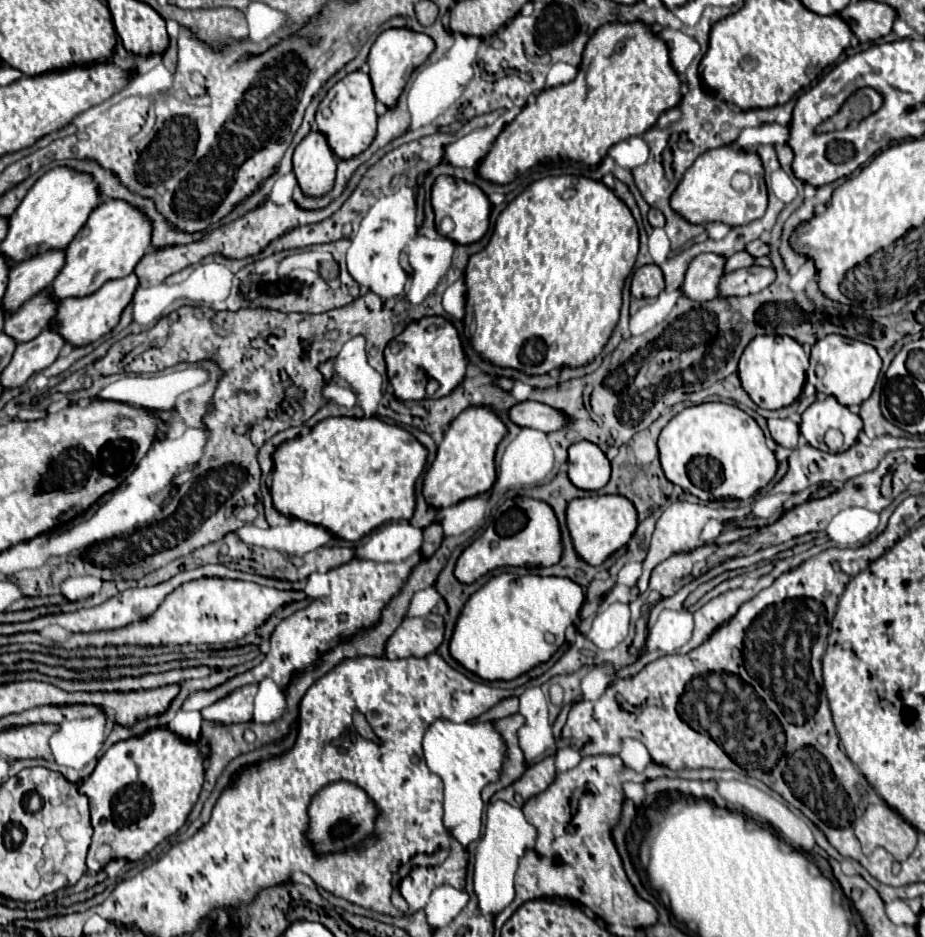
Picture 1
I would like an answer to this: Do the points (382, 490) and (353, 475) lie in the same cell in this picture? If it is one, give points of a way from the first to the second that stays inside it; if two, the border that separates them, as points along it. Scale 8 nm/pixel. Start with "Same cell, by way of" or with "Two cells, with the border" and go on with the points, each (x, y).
Same cell, by way of (368, 482)

